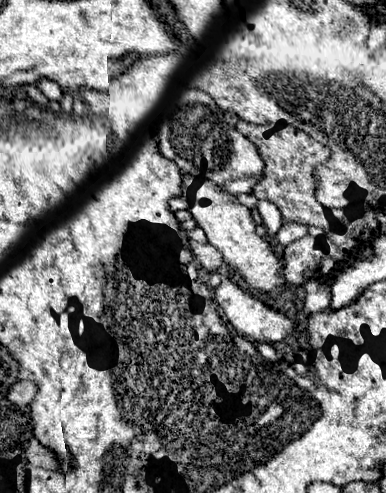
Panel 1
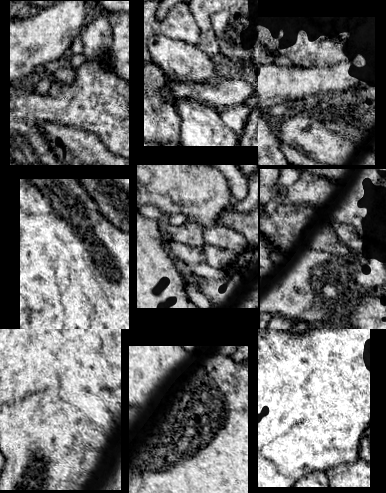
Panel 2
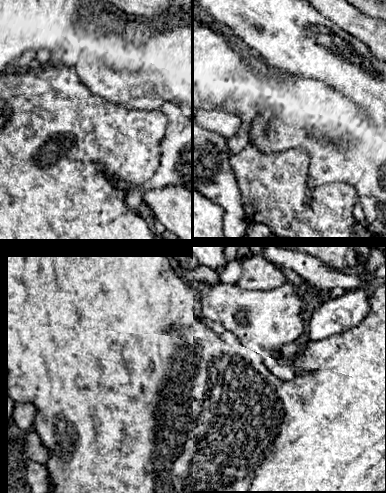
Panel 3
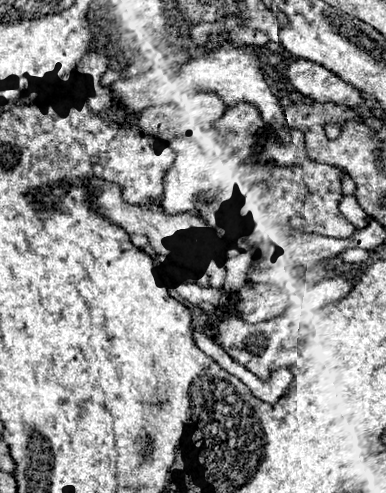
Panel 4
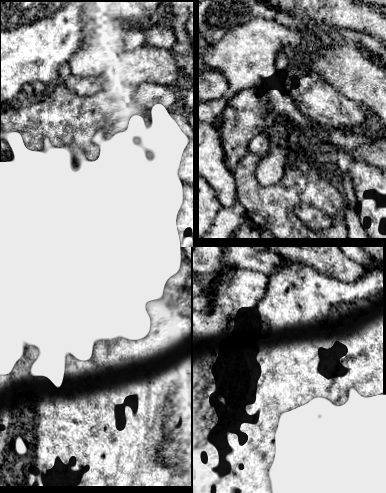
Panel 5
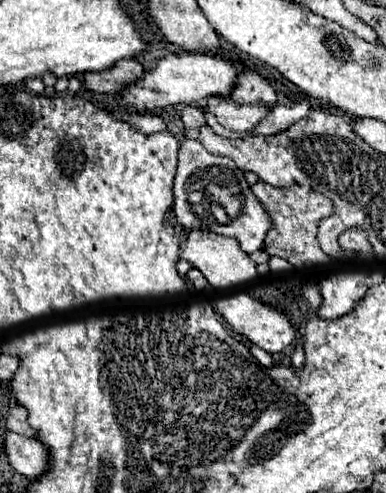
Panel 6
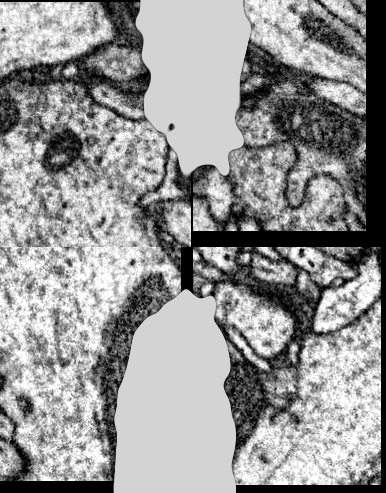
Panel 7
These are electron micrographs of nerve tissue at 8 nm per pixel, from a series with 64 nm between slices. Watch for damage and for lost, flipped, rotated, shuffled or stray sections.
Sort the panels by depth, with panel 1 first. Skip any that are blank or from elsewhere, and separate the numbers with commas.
1, 6, 7, 3, 4, 5, 2

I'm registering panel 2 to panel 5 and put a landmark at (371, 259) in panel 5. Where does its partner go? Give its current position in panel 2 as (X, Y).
(351, 232)

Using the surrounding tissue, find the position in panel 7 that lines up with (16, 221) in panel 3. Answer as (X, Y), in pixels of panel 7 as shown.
(18, 229)

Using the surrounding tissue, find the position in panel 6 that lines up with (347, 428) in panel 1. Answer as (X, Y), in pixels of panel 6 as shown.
(342, 437)

